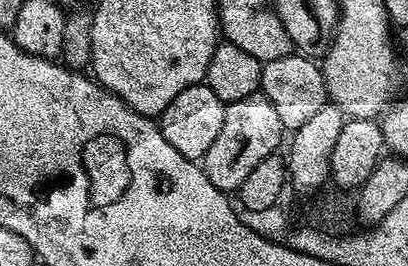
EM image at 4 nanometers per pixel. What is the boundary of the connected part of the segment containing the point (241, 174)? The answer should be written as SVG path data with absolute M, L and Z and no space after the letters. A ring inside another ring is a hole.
M260 93L250 98L228 103L223 116L223 129L215 136L211 148L200 158L199 165L215 188L235 192L247 180L247 175L263 160L278 153L283 131L275 108Z

